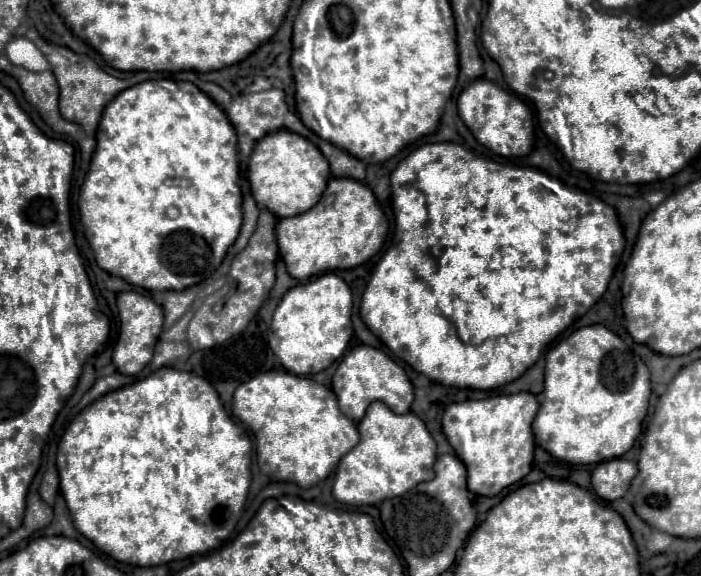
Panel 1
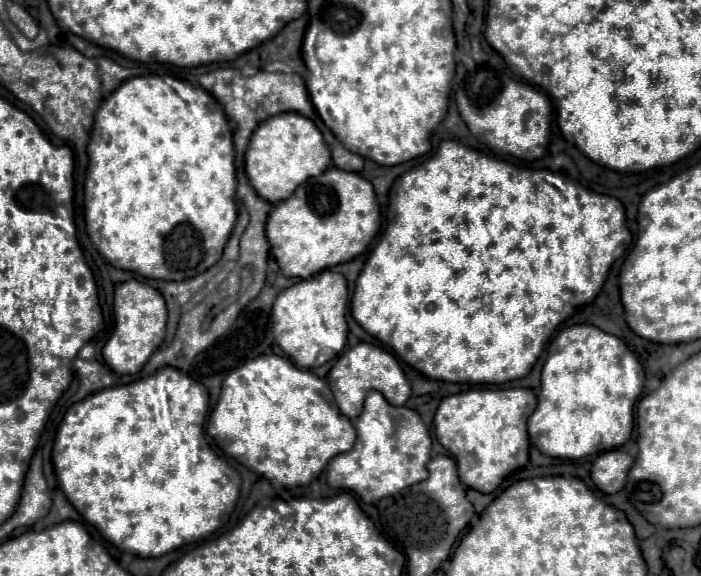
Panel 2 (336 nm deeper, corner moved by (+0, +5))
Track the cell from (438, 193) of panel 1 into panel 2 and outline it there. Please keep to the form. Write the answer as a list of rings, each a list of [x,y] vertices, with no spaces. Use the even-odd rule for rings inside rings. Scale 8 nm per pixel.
[[[453,140],[441,142],[439,152],[429,162],[425,162],[421,168],[409,170],[399,180],[395,180],[389,192],[389,206],[393,212],[387,212],[387,228],[377,246],[371,250],[357,278],[357,286],[351,300],[351,314],[365,332],[375,336],[385,346],[393,348],[393,352],[401,360],[405,360],[409,366],[423,372],[431,380],[465,384],[503,384],[527,376],[533,364],[537,362],[541,350],[545,348],[547,340],[557,330],[557,326],[565,322],[579,306],[593,302],[607,278],[611,264],[631,244],[631,232],[623,222],[626,220],[625,208],[617,198],[589,192],[578,182],[560,173],[546,169],[517,168],[509,162],[465,148]]]

